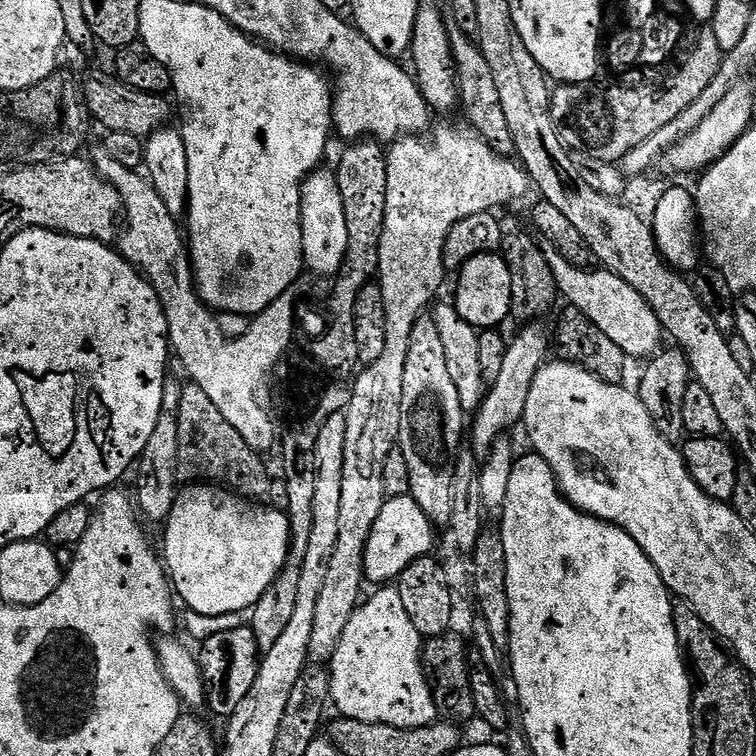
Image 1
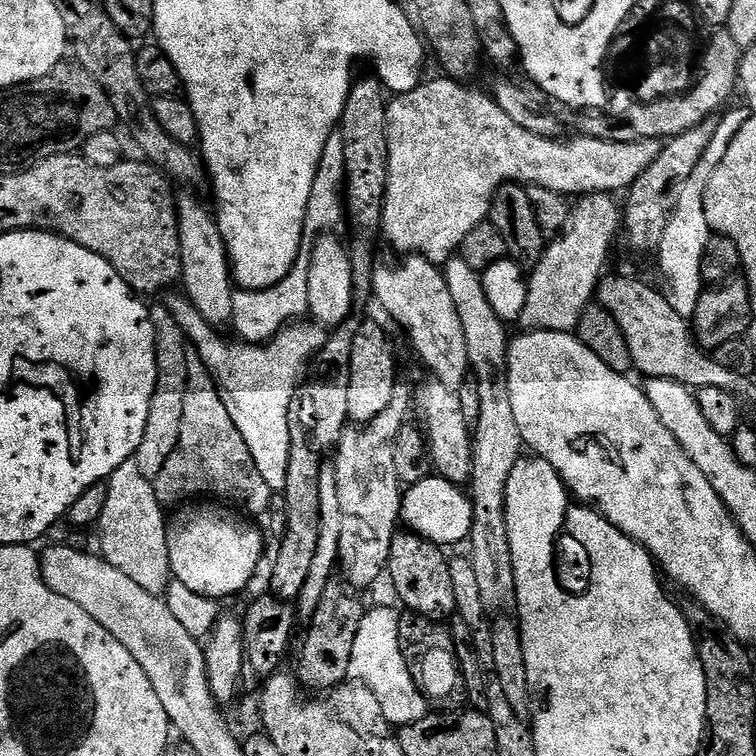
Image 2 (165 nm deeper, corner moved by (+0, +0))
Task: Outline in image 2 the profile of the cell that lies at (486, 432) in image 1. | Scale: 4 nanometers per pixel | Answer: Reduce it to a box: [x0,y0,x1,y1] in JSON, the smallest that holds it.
[518,192,622,332]

